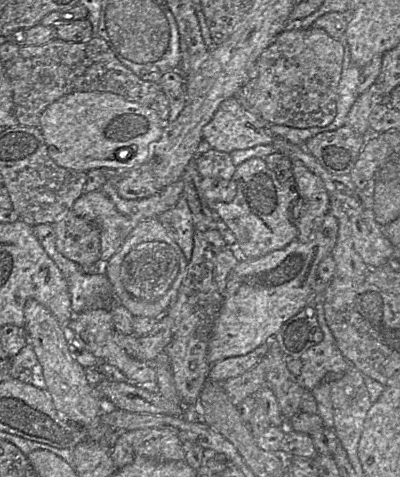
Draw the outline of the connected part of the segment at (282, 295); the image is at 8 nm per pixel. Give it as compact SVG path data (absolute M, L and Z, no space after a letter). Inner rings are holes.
M329 211L309 242L294 240L281 250L239 260L227 282L223 304L208 344L210 366L226 358L246 355L268 342L286 321L308 304L317 292L317 266L331 255L338 228L338 219Z

